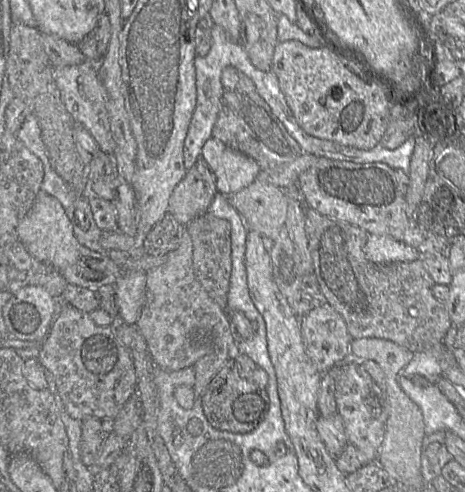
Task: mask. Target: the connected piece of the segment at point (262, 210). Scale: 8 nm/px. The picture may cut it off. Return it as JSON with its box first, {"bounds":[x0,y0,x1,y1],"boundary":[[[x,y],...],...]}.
{"bounds":[227,179,288,241],"boundary":[[[255,179],[227,199],[242,216],[248,230],[257,231],[269,241],[274,240],[285,225],[288,198],[282,188]]]}

